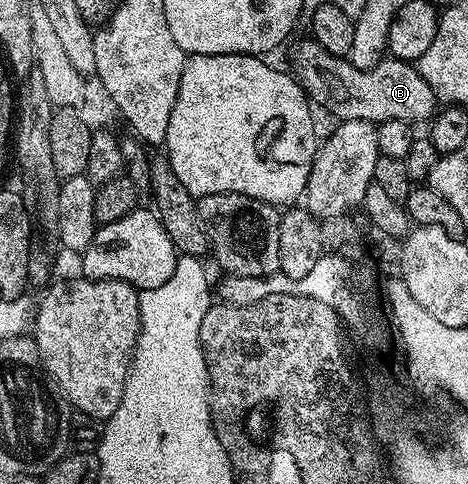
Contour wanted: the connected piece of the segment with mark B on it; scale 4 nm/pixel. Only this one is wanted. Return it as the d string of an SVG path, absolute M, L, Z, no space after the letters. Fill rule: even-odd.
M305 39L292 53L290 72L296 78L297 83L304 88L309 102L316 107L321 105L326 112L333 113L337 122L358 119L379 123L398 119L409 123L417 123L416 121L428 123L431 122L438 109L436 92L430 87L430 83L426 83L426 79L422 79L422 75L416 70L415 64L406 61L385 59L373 69L359 69L343 57L330 55L330 51L326 51L326 47L322 47L317 41Z

